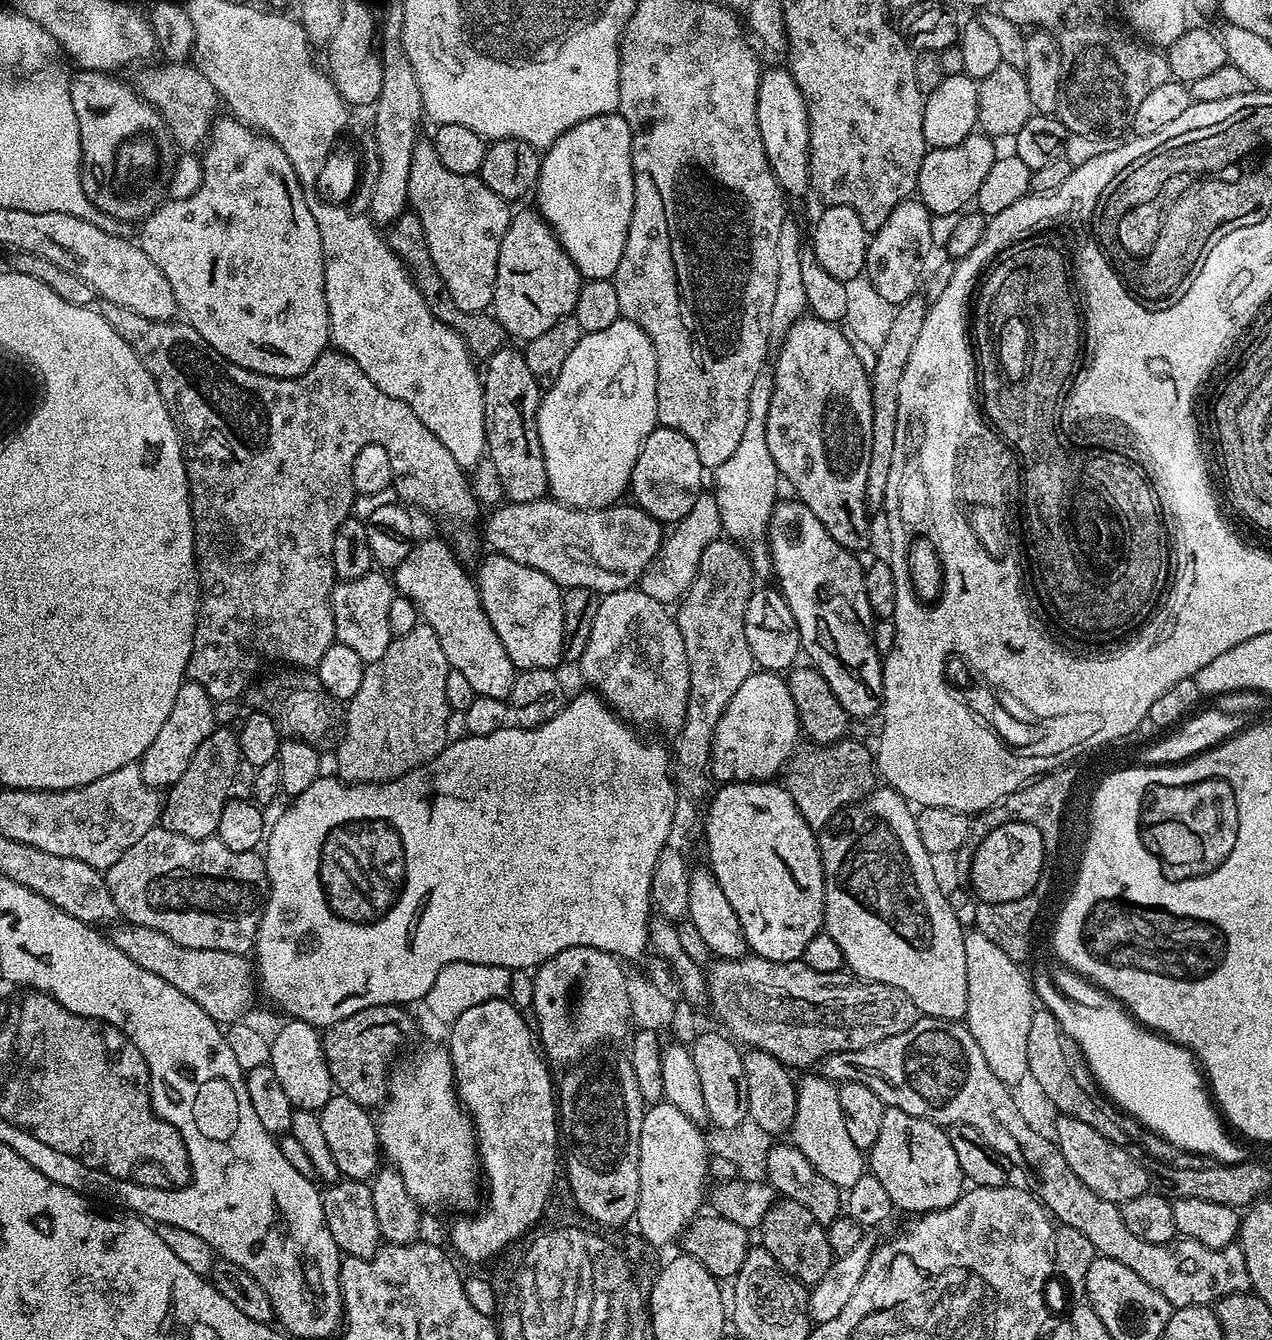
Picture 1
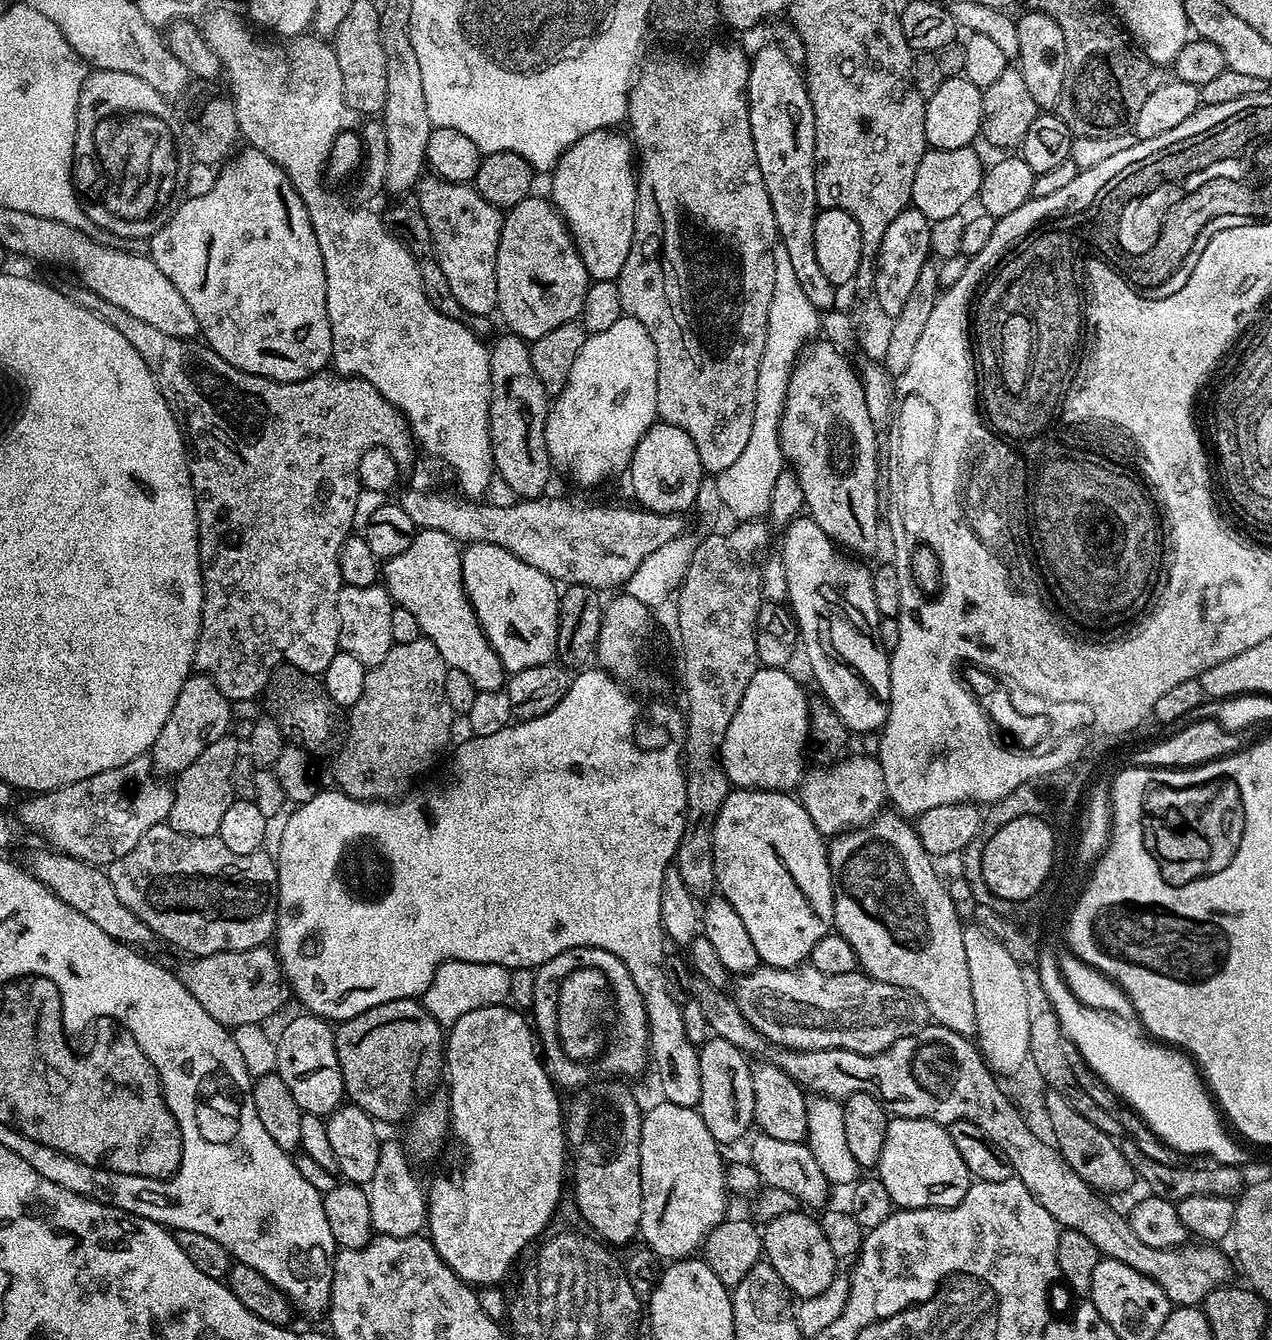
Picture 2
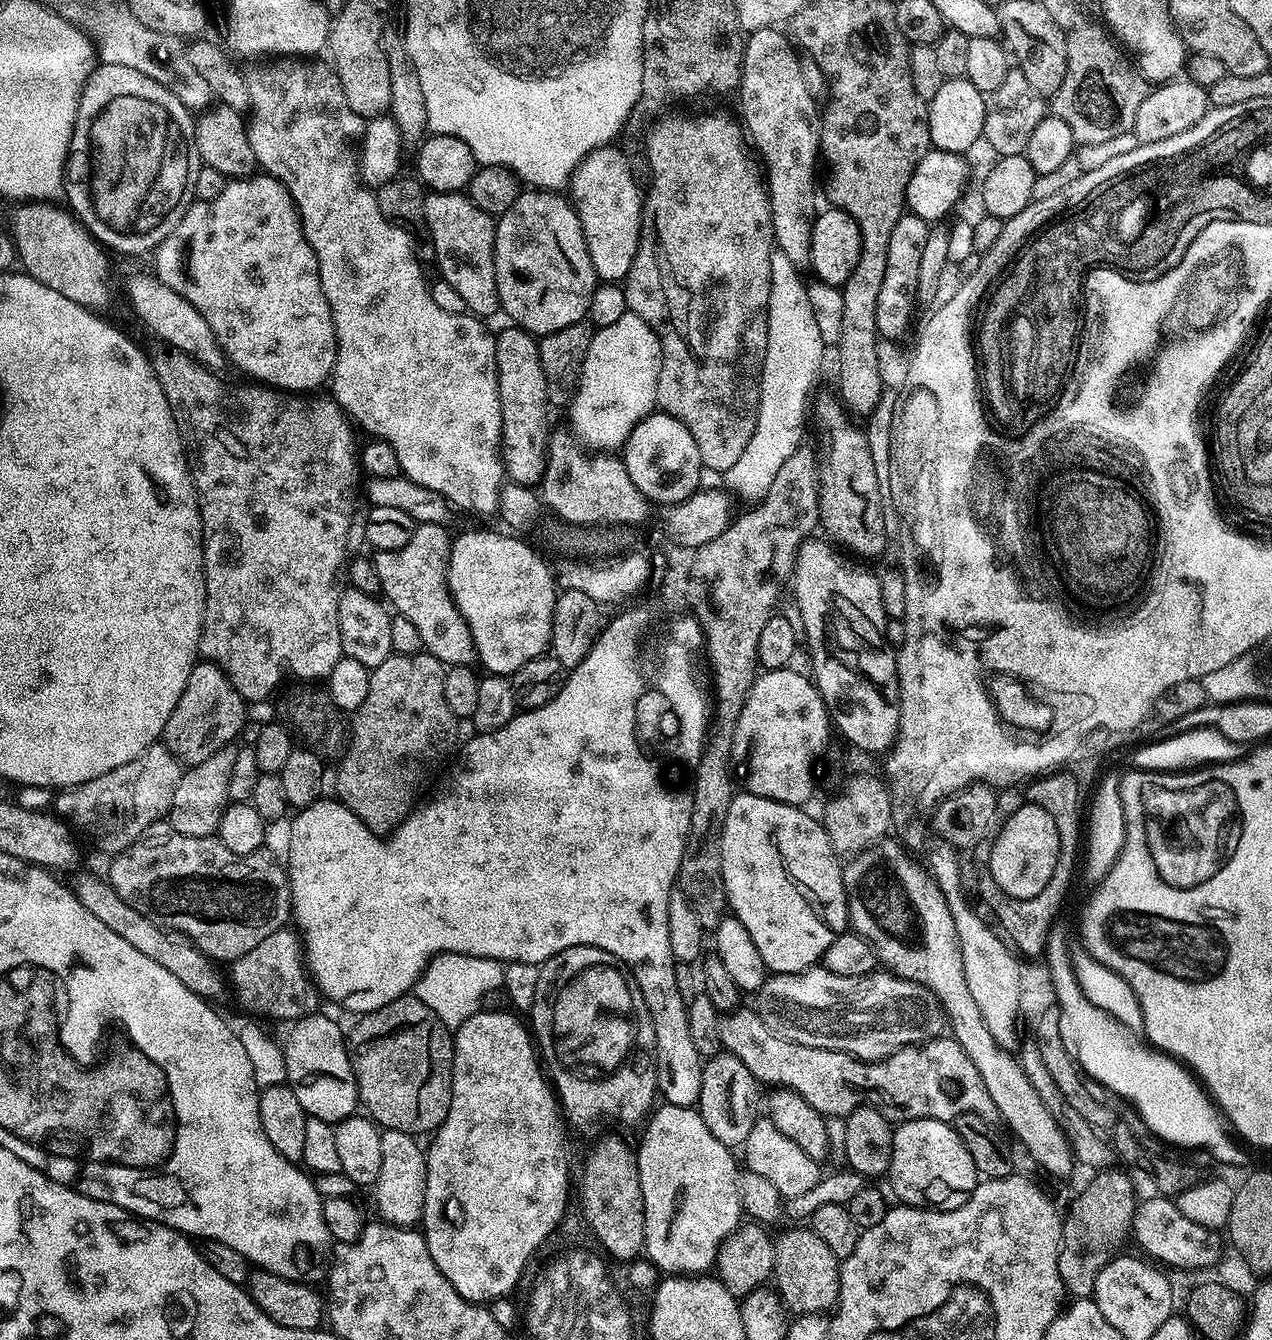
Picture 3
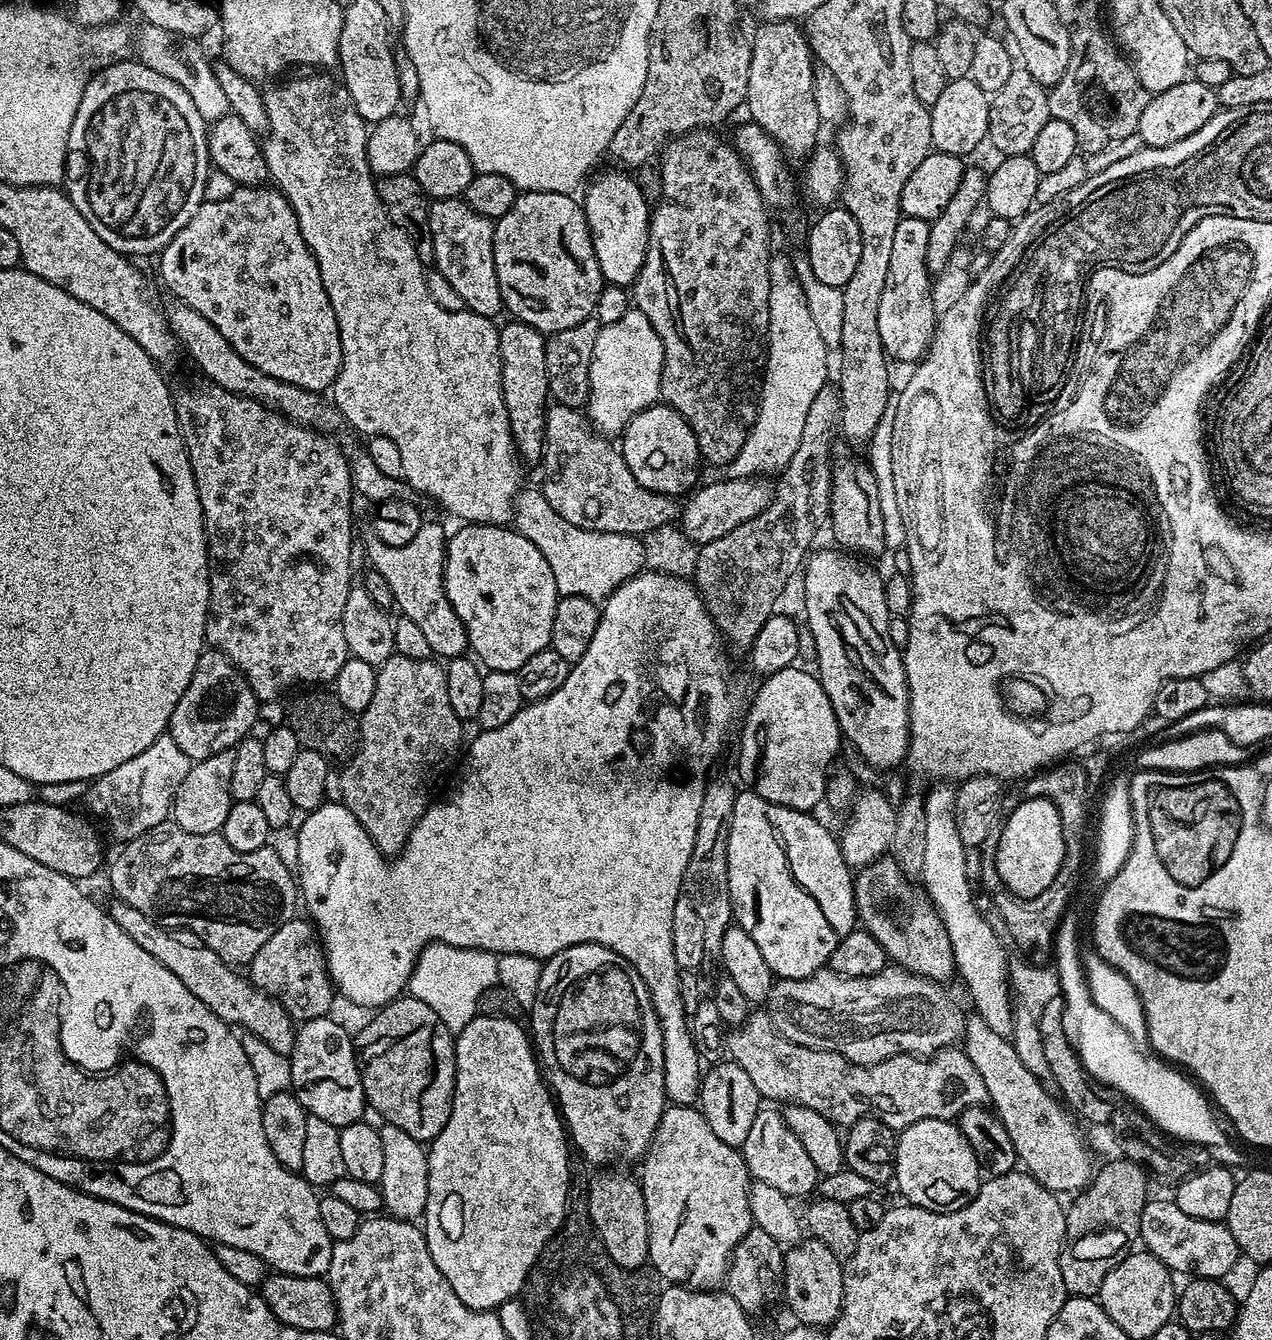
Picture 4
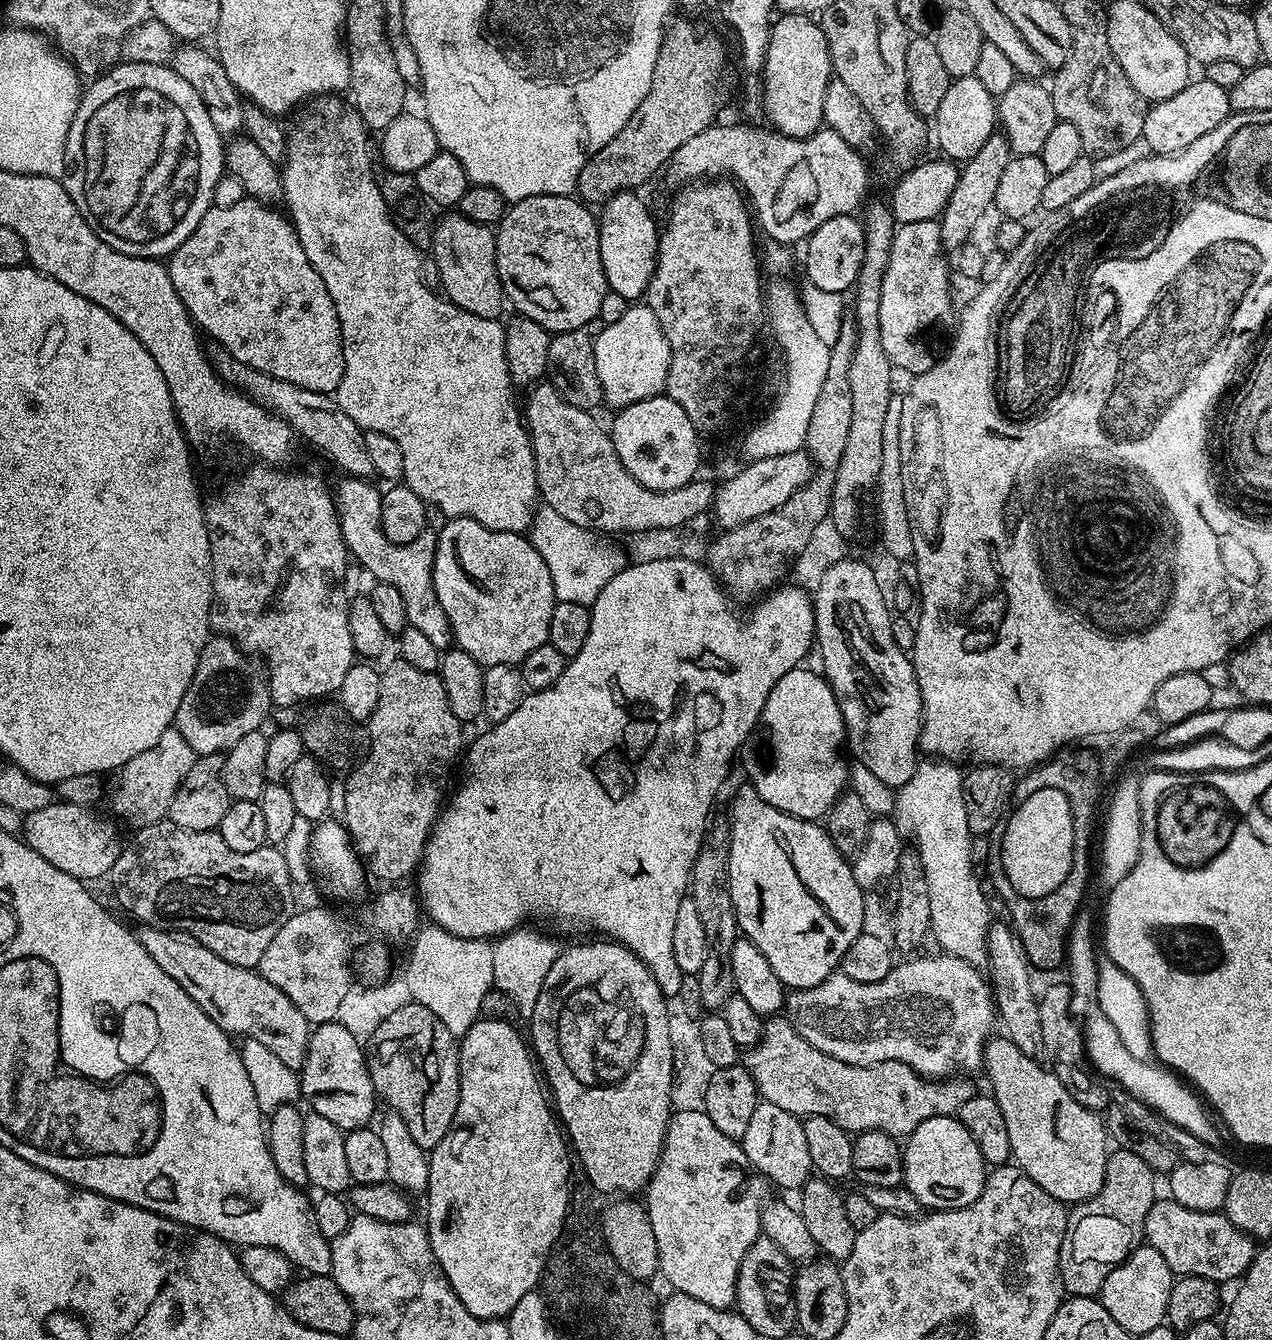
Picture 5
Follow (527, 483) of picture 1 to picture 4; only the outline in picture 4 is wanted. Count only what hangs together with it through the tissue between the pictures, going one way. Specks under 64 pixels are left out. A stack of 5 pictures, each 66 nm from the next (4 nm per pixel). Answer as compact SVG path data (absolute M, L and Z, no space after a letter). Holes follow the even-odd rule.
M509 319L508 325L500 328L500 361L502 362L502 398L506 402L506 418L510 418L512 440L523 463L539 465L544 459L544 414L550 402L548 375L546 374L546 336L526 322Z

